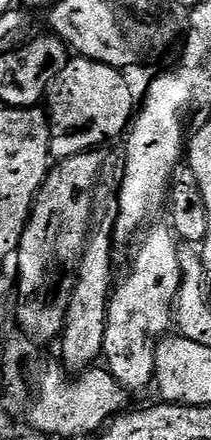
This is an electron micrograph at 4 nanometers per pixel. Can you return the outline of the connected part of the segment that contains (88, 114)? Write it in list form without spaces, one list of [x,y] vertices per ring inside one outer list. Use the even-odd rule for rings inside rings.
[[[81,55],[68,59],[67,64],[47,84],[45,111],[51,125],[51,159],[58,162],[65,158],[73,158],[82,152],[98,149],[99,144],[111,140],[114,136],[122,137],[128,131],[137,108],[137,96],[131,93],[127,80],[120,69],[109,66],[105,62],[90,60]]]

